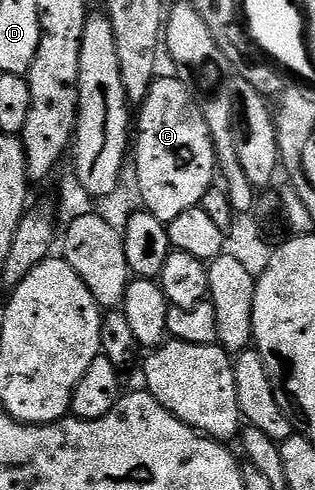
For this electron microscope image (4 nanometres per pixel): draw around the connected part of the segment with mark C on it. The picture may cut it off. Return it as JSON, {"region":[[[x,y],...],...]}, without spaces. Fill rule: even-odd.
{"region":[[[173,74],[155,79],[137,112],[138,133],[132,136],[132,160],[134,156],[138,196],[142,199],[141,207],[167,225],[172,218],[184,214],[184,210],[199,207],[215,183],[214,143],[208,122],[194,104],[194,97]]]}

